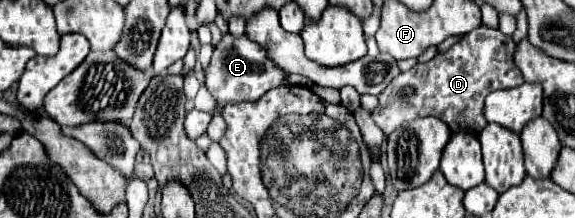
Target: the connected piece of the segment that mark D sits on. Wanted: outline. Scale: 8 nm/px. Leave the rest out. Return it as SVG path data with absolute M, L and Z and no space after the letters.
M481 24L477 30L469 32L457 44L453 44L447 52L437 54L429 62L421 62L409 72L399 74L381 94L379 104L371 110L371 118L383 130L383 134L391 134L397 126L411 122L421 116L437 116L445 120L451 132L473 132L481 134L487 126L483 116L483 100L487 94L495 90L521 86L523 74L517 70L513 62L515 42L511 36Z

